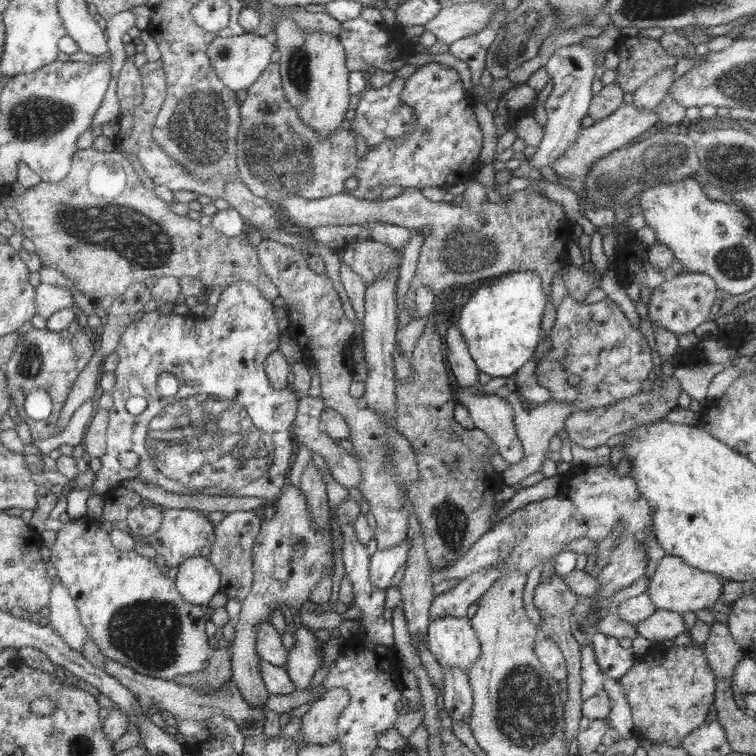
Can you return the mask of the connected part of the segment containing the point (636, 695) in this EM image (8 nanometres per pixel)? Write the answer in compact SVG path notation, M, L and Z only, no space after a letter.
M694 645L654 646L652 651L652 662L646 662L646 658L650 658L650 654L644 654L644 658L638 656L638 662L642 662L642 664L634 664L624 676L619 678L621 686L625 690L625 697L631 706L636 738L652 740L655 743L664 742L671 747L681 747L682 740L706 722L708 710L714 702L716 674L712 670L708 670L712 666L709 665L705 650Z

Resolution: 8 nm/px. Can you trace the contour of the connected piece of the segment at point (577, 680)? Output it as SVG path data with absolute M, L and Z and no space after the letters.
M552 575L546 581L538 583L534 590L534 603L541 614L541 621L538 624L539 629L544 630L544 639L553 640L557 643L563 654L565 655L565 661L567 662L567 668L569 676L566 678L568 699L566 700L566 723L568 724L566 739L570 739L570 742L574 737L580 733L579 722L582 720L581 706L583 703L581 697L581 645L576 641L576 638L572 635L570 629L570 615L572 609L576 606L577 600L580 598L567 584L565 579L561 575Z

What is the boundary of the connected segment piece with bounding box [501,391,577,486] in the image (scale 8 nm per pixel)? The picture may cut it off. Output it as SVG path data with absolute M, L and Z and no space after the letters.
M516 391L506 394L504 398L513 406L514 414L516 415L517 434L520 436L521 442L525 447L524 460L518 462L516 465L510 465L509 468L501 472L502 478L505 479L503 484L514 486L514 484L522 482L526 476L530 476L530 474L541 470L542 463L546 459L544 453L549 450L549 442L554 436L557 436L556 434L559 430L565 428L566 420L568 420L572 412L577 410L577 407L573 406L571 402L557 402L557 400L551 398L547 403L542 405L530 402L530 408L524 409Z

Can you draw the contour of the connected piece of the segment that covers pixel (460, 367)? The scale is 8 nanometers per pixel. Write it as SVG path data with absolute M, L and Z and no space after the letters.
M456 324L448 328L445 339L449 365L452 367L458 386L462 388L470 388L470 386L475 389L478 388L480 383L477 364L474 362L468 350L468 345Z

